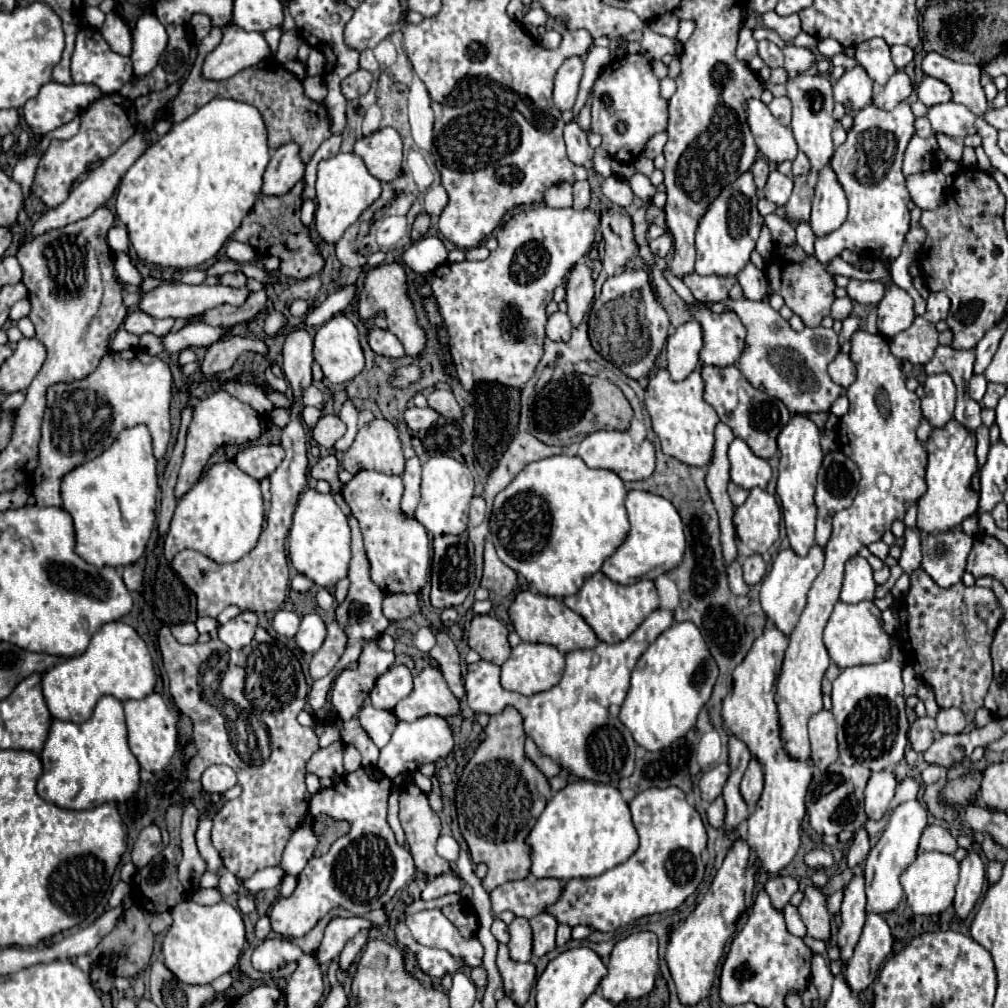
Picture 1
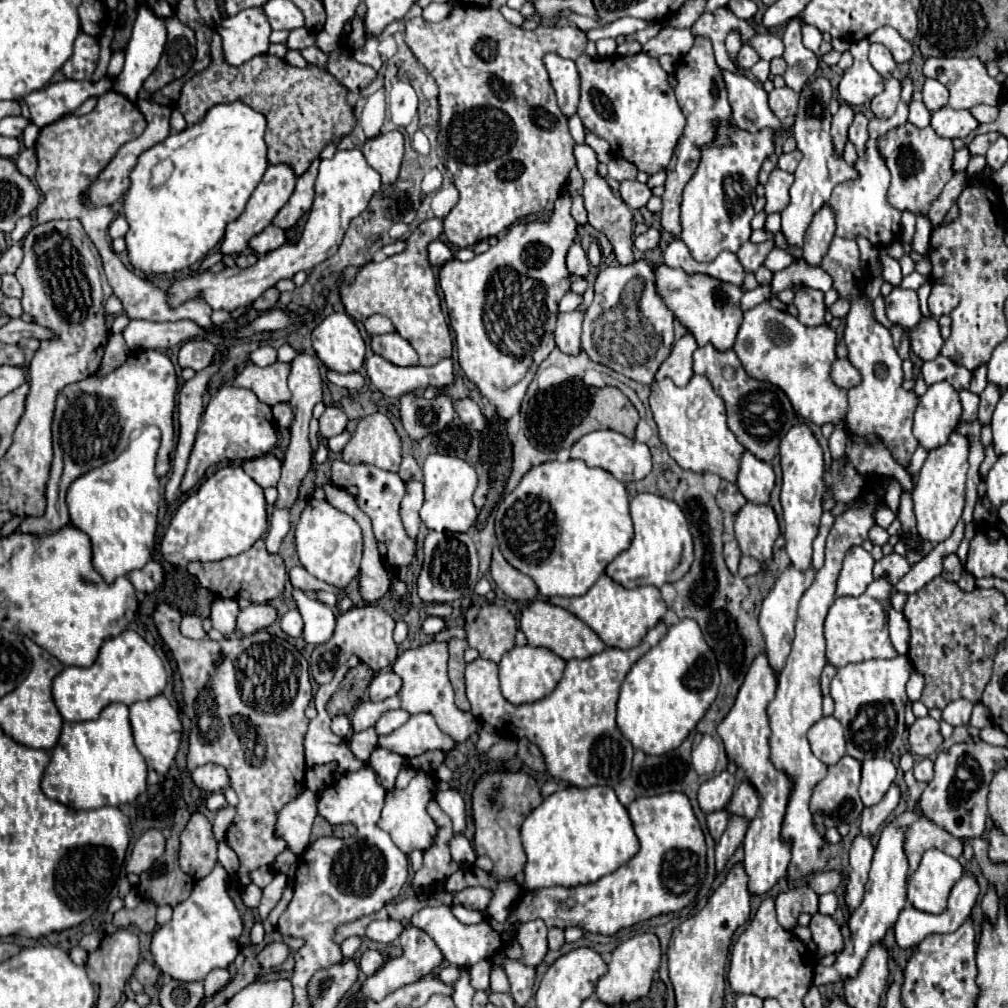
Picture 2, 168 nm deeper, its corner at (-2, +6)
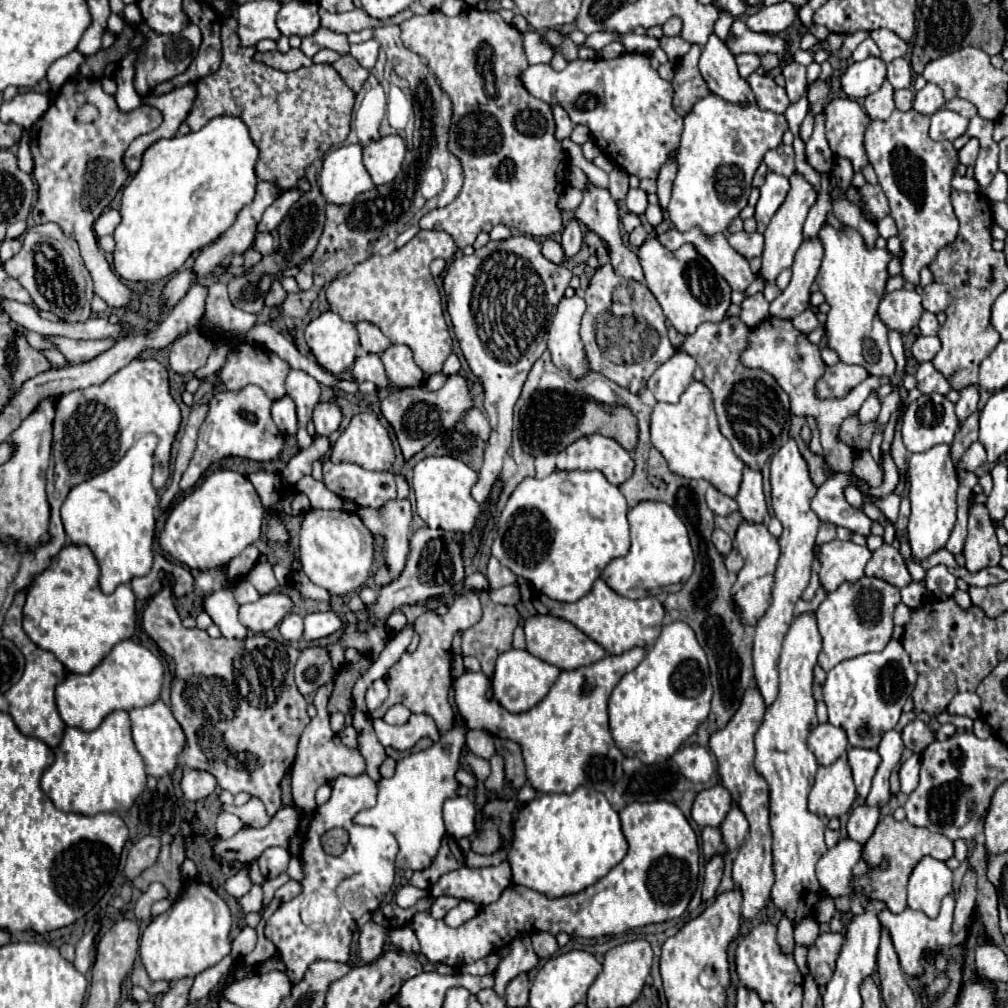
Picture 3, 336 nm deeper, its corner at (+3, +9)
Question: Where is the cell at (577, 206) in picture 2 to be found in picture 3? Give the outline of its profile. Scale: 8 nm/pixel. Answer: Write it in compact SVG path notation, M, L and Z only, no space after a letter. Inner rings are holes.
M570 220L562 232L562 250L566 258L574 258L580 252L582 246L582 232L578 226L578 220Z

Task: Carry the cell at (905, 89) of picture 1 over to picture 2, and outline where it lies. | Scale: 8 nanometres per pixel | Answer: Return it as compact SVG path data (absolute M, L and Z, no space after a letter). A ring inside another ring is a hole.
M889 77L885 81L883 93L875 95L871 101L871 111L875 113L875 117L891 117L897 109L899 95L901 95L901 81L895 77Z

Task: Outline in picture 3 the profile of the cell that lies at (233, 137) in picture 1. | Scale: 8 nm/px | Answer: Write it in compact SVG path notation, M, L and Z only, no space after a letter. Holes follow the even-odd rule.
M218 116L202 130L152 144L142 160L142 168L130 178L122 190L120 216L122 222L114 230L114 270L128 282L158 282L178 272L192 252L212 244L236 220L236 214L252 202L258 184L254 164L258 150L240 118Z

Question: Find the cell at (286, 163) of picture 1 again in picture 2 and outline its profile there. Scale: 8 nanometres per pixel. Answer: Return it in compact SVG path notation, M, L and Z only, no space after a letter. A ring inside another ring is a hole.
M277 163L277 165L269 165L261 183L257 185L257 189L253 191L245 211L241 213L241 217L235 221L235 223L229 223L227 225L227 233L225 233L225 239L221 243L221 253L223 255L237 255L241 251L247 249L247 243L251 237L255 237L257 233L261 233L267 225L271 225L273 217L279 213L279 209L289 201L289 197L293 195L295 191L295 171L287 165L287 163Z

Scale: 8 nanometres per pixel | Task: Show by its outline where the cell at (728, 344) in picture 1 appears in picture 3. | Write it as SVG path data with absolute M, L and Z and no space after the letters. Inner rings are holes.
M648 238L638 248L638 260L646 276L646 286L658 300L664 310L664 316L672 322L672 326L688 336L694 334L702 322L720 322L730 306L730 286L728 282L716 274L712 264L696 252L692 244L684 244L678 250L664 248L658 238Z

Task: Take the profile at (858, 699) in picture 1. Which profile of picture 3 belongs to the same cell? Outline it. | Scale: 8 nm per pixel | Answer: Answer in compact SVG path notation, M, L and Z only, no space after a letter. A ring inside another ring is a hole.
M890 640L882 652L872 652L872 654L864 654L852 660L844 660L828 672L828 678L824 684L824 702L828 708L828 722L832 726L840 726L846 730L850 746L876 748L882 734L896 726L902 714L902 706L912 694L914 686L916 686L916 670L910 662L910 656L902 648L900 640Z

